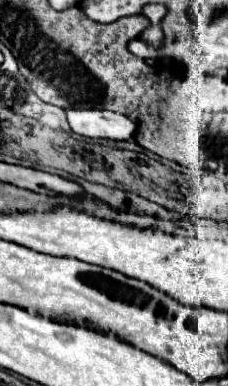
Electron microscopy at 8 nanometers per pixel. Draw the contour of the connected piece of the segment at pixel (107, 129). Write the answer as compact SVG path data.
M66 109L68 123L74 133L94 139L132 139L136 123L128 117L104 109Z

